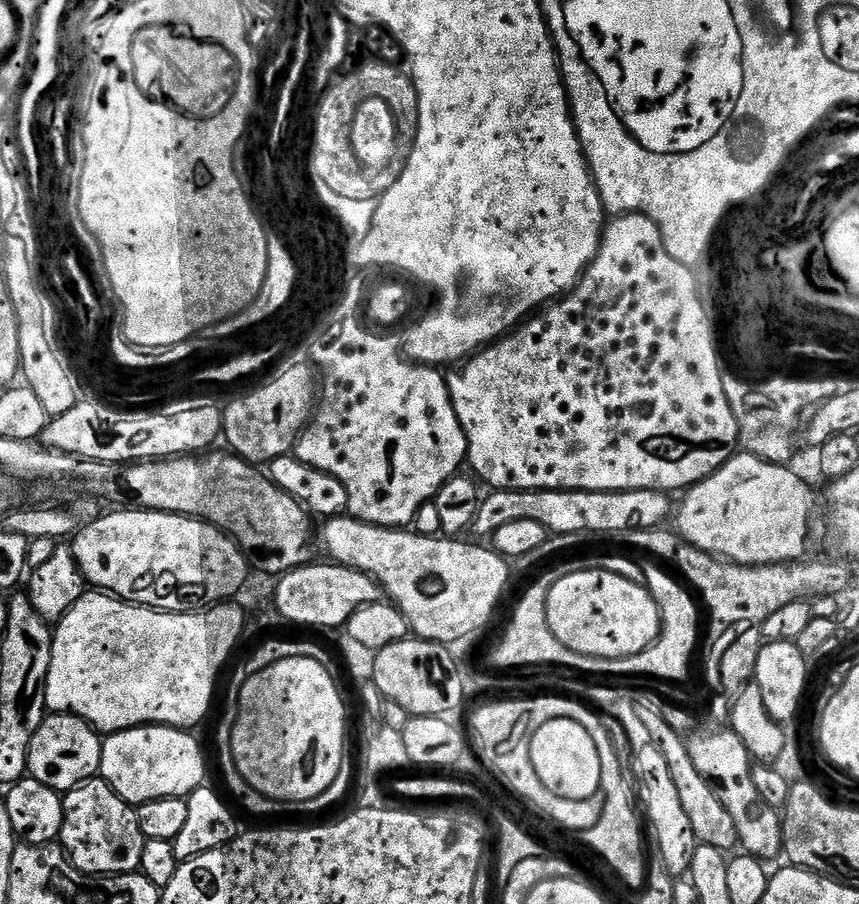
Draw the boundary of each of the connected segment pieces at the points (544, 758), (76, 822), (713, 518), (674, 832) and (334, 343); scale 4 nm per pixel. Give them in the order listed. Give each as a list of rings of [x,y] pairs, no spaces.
[[[547,720],[532,734],[530,758],[537,778],[554,794],[567,800],[593,799],[597,795],[595,792],[601,791],[600,783],[605,774],[598,758],[598,746],[594,746],[594,738],[590,738],[586,730],[582,730],[580,720]]]
[[[99,778],[85,780],[64,796],[64,821],[59,843],[77,870],[85,876],[125,876],[139,869],[142,862],[144,835],[138,826],[136,808],[128,804],[107,782]]]
[[[746,451],[733,455],[732,459],[723,464],[713,476],[708,476],[700,483],[693,484],[691,488],[683,493],[684,501],[678,504],[674,512],[674,520],[676,516],[675,531],[682,537],[685,545],[696,548],[700,552],[709,552],[711,556],[727,560],[730,564],[747,564],[750,568],[758,568],[765,564],[786,564],[799,561],[803,557],[800,555],[808,548],[808,523],[811,522],[812,511],[816,508],[816,496],[812,493],[811,486],[798,473],[791,472],[792,470],[791,467],[783,464],[771,464],[762,458],[751,456]]]
[[[655,742],[647,743],[633,754],[632,764],[630,760],[630,772],[632,768],[638,785],[638,804],[646,817],[647,827],[648,824],[652,827],[652,836],[656,839],[654,848],[662,856],[662,863],[672,877],[682,878],[687,875],[690,863],[694,862],[694,850],[698,841],[694,826],[690,826],[690,817],[679,801],[678,786],[674,786],[674,774],[670,774],[670,762],[666,762],[666,754],[662,754]]]
[[[344,324],[344,328],[336,328],[336,332],[328,332],[328,336],[324,336],[324,340],[316,344],[316,360],[320,360],[320,368],[324,368],[324,376],[328,376],[328,388],[324,388],[324,408],[312,413],[307,428],[296,440],[295,456],[306,462],[306,466],[314,466],[314,470],[322,470],[338,478],[338,482],[346,486],[347,515],[353,520],[377,524],[379,528],[407,529],[415,521],[418,510],[422,510],[424,504],[433,503],[444,483],[461,471],[460,463],[463,465],[468,455],[468,439],[458,422],[458,414],[454,414],[445,373],[432,366],[408,368],[408,364],[400,364],[400,360],[396,360],[396,352],[392,352],[392,348],[384,344],[384,340],[372,340],[372,336],[364,336],[364,332],[356,328],[356,324]]]

